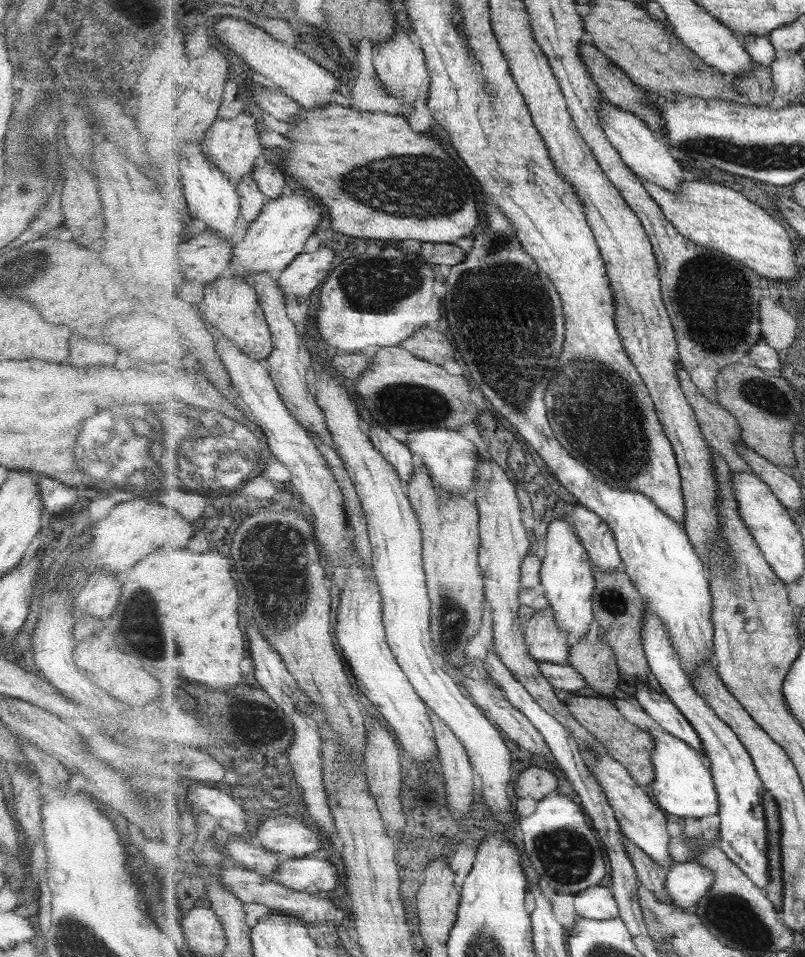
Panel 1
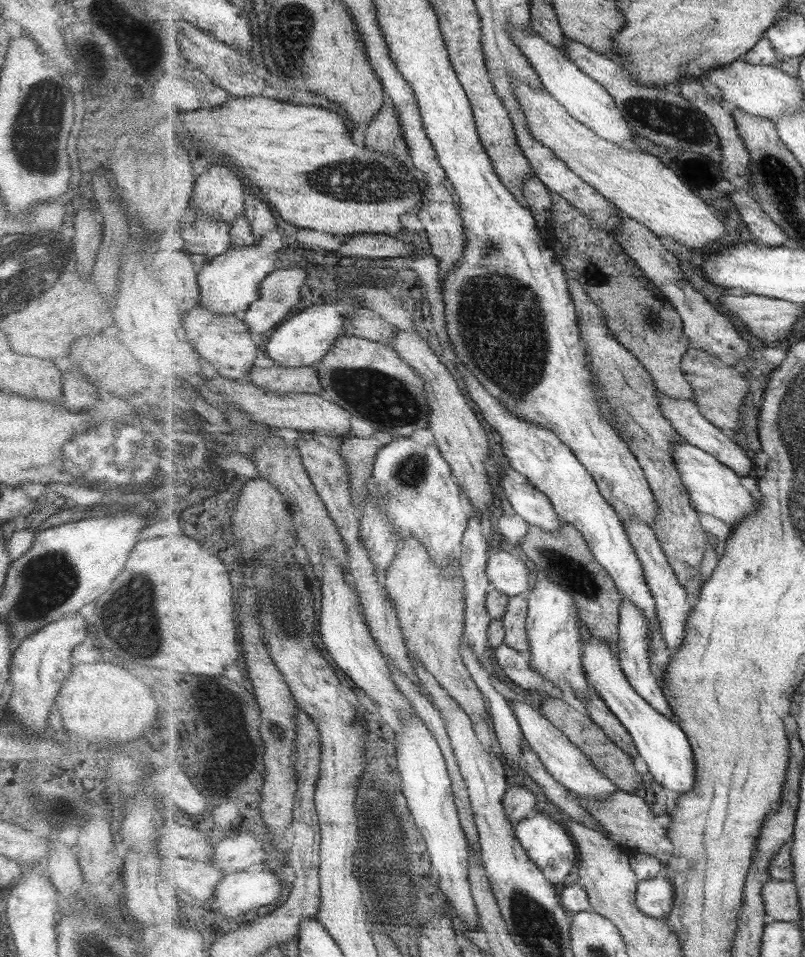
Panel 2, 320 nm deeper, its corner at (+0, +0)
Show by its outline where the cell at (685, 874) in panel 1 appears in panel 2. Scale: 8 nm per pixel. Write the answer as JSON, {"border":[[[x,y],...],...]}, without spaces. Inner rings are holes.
{"border":[[[664,875],[638,882],[636,905],[651,918],[665,919],[674,909],[675,891]]]}

